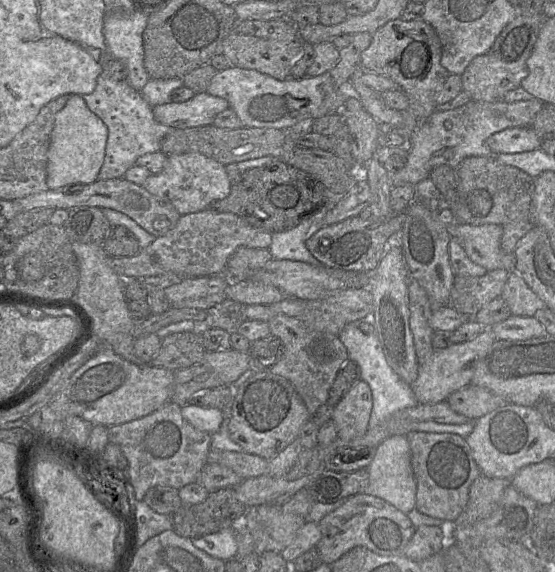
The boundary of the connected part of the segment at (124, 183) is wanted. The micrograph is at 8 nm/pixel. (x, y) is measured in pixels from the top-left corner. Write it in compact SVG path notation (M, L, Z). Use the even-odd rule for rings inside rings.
M125 178L97 179L90 184L74 184L56 190L48 189L18 199L16 202L23 211L44 207L63 209L82 206L112 208L132 218L154 237L168 233L175 227L181 216L171 203L152 195L142 185L135 184Z

